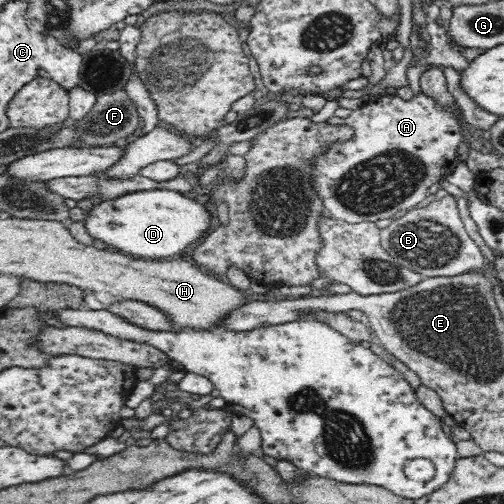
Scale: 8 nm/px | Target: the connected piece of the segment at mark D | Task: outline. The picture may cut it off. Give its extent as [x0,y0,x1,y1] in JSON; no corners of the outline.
[85,190,213,260]

